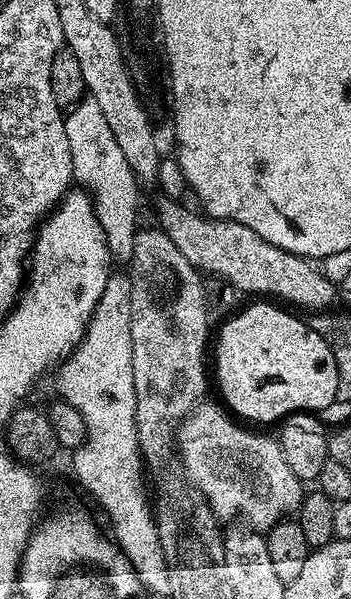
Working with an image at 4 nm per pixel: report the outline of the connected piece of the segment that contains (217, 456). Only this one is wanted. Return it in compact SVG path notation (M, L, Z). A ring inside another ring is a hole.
M199 404L176 429L176 453L182 456L185 480L195 485L193 488L201 493L219 522L239 517L242 520L239 522L251 529L268 531L276 522L289 518L301 505L304 482L292 475L284 451L280 451L273 436L253 433L225 408L206 404Z

